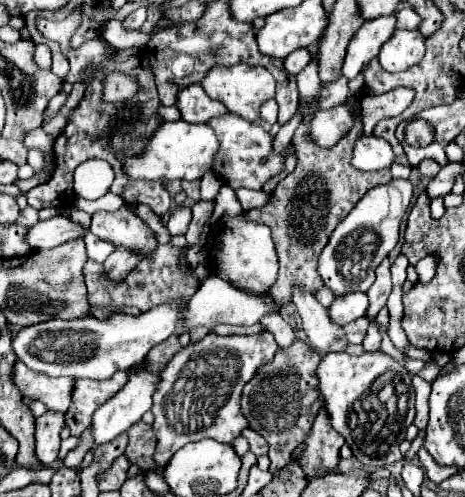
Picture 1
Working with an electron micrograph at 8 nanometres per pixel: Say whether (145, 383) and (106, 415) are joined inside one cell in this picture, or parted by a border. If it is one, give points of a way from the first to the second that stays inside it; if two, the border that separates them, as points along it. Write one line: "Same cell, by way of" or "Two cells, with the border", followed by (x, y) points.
Same cell, by way of (108, 410)

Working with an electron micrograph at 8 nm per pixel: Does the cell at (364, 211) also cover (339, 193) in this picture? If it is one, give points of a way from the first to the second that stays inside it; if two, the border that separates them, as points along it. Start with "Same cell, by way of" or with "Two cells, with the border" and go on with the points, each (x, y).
Two cells, with the border (331, 236), (335, 228), (343, 221), (343, 218), (347, 217), (347, 214), (351, 212), (357, 205), (357, 202), (371, 188), (391, 182)

